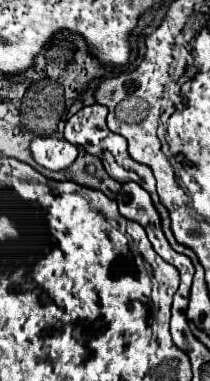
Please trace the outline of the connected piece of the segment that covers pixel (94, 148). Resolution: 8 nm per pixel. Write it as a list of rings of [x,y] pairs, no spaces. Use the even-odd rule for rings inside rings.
[[[93,104],[93,106],[87,106],[83,110],[79,110],[77,114],[73,114],[69,120],[67,120],[67,126],[65,126],[65,140],[69,140],[71,144],[75,146],[85,146],[85,150],[89,154],[101,154],[101,160],[103,160],[103,166],[107,170],[107,174],[119,182],[129,182],[129,180],[135,180],[139,182],[143,188],[147,188],[147,192],[151,192],[153,200],[159,202],[159,194],[155,190],[155,176],[153,176],[153,170],[147,166],[147,164],[139,164],[131,158],[131,154],[127,152],[127,140],[117,134],[117,132],[111,132],[107,128],[107,108],[101,106],[101,104]]]

